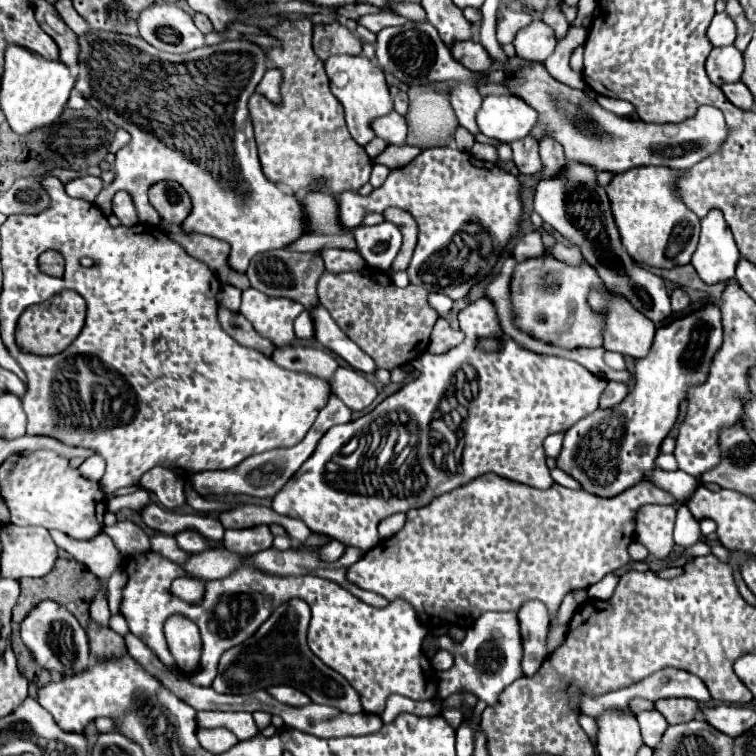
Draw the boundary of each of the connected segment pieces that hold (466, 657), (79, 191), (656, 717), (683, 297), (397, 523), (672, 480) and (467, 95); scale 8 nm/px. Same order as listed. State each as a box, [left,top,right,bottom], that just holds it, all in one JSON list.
[[438,612,522,706],[66,176,104,202],[636,710,668,746],[670,288,690,312],[378,514,406,540],[642,468,698,504],[450,84,482,134]]

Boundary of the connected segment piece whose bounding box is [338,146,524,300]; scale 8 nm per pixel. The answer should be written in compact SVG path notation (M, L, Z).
M448 146L422 150L410 164L392 170L386 182L380 188L376 188L370 196L360 196L358 192L342 192L338 196L338 204L340 204L340 222L346 228L362 224L364 216L374 210L380 210L380 214L386 208L400 208L410 212L418 222L419 230L410 266L406 270L410 284L422 286L428 292L446 294L452 300L466 298L470 288L482 282L492 272L492 266L498 262L500 252L506 248L506 244L512 238L520 234L520 224L524 214L522 184L512 172L496 164L490 170L484 164L476 162L472 154L466 154L462 150L452 150Z

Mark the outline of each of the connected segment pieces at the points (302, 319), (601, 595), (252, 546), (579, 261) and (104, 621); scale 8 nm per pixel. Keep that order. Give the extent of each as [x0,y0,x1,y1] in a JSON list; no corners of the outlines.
[[294,310,314,340],[588,574,618,600],[224,526,270,554],[552,242,584,266],[90,592,110,628]]

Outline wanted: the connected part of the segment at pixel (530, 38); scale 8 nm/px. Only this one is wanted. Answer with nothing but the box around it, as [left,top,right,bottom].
[514,18,556,62]

